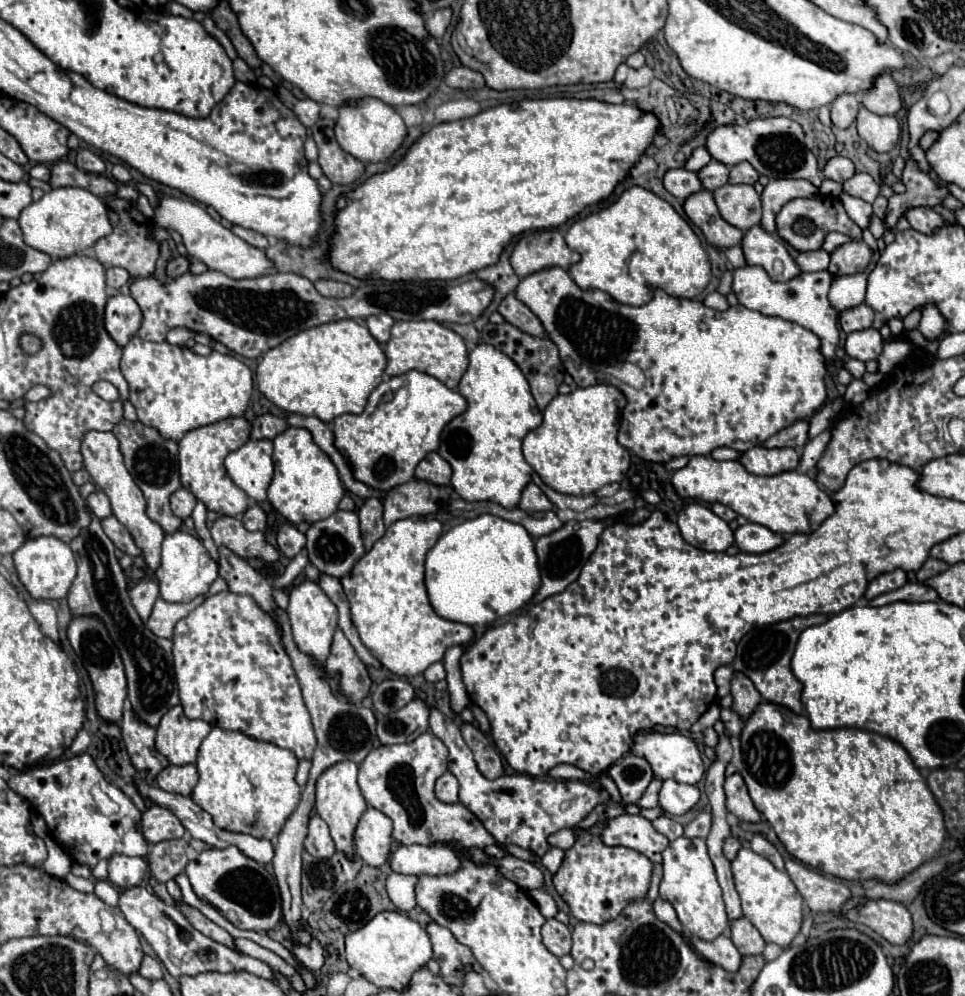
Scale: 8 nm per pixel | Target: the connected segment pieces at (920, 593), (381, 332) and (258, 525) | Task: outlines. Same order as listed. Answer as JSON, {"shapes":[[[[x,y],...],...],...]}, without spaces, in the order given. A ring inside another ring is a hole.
{"shapes":[[[[908,582],[898,590],[880,594],[878,598],[870,600],[870,606],[886,606],[886,604],[898,602],[898,600],[904,600],[904,602],[928,602],[928,600],[934,600],[936,602],[940,598],[938,598],[934,588],[930,588],[926,584],[918,584],[918,582]]],[[[378,314],[378,316],[370,316],[366,320],[366,326],[370,330],[370,334],[380,342],[384,344],[388,338],[390,338],[390,328],[394,324],[394,318],[388,316],[388,314]]],[[[254,504],[254,506],[250,506],[242,514],[242,522],[244,522],[244,526],[248,530],[260,530],[260,532],[264,532],[266,530],[266,512],[258,504]]]]}

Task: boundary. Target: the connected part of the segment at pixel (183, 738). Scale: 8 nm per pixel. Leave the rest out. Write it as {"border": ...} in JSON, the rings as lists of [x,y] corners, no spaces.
{"border":[[[174,706],[156,728],[156,750],[164,754],[170,764],[194,764],[198,748],[210,730],[212,726],[208,722],[188,720],[182,706]]]}

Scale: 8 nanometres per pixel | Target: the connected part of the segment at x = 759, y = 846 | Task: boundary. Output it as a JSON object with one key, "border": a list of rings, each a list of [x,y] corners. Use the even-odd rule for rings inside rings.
{"border":[[[756,834],[756,836],[750,840],[750,848],[752,848],[754,852],[758,852],[760,856],[768,858],[778,870],[784,870],[784,858],[780,856],[780,852],[778,852],[778,850],[776,850],[764,836]]]}

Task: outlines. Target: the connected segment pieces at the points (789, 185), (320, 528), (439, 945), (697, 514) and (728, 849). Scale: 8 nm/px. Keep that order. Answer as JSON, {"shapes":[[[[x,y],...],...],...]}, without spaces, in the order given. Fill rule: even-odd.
{"shapes":[[[[772,180],[768,186],[764,186],[762,192],[762,220],[760,226],[768,234],[776,234],[776,214],[778,210],[790,202],[790,198],[810,198],[816,196],[818,188],[806,180]]],[[[336,510],[330,518],[314,522],[306,532],[306,550],[308,550],[308,560],[320,572],[334,576],[334,578],[348,576],[352,572],[352,566],[364,554],[362,534],[360,534],[360,528],[358,528],[358,514],[346,512],[346,510]]],[[[428,922],[426,932],[428,932],[432,946],[434,946],[434,960],[440,964],[440,974],[444,978],[460,980],[462,968],[466,964],[472,964],[474,970],[482,972],[482,966],[474,960],[470,948],[460,944],[448,928],[444,928],[436,922]]],[[[702,504],[686,506],[678,514],[676,524],[686,542],[708,552],[724,552],[734,542],[730,526]]],[[[728,836],[728,838],[724,840],[724,848],[722,848],[722,850],[724,850],[724,856],[726,856],[728,860],[734,860],[740,848],[742,848],[740,842],[738,842],[734,836]]]]}

